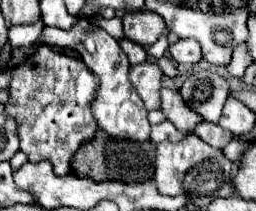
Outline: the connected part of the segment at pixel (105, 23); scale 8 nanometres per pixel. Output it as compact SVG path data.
M99 16L96 17L95 19L86 19L86 20L89 21L89 23L91 23L92 25L104 29L117 41L120 41L123 39L123 37L125 37L122 28L122 19L120 17L115 16L111 19L106 19Z

